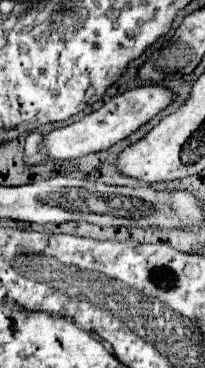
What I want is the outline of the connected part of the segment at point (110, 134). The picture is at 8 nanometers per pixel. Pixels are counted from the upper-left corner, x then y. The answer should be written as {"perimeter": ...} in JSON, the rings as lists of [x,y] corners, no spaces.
{"perimeter":[[[143,86],[143,88],[129,90],[125,94],[111,98],[107,104],[103,104],[99,110],[87,114],[79,122],[51,130],[49,134],[45,134],[39,150],[45,154],[45,160],[57,160],[57,162],[77,160],[81,156],[107,150],[113,144],[117,144],[119,140],[127,138],[139,126],[149,122],[153,116],[157,116],[163,108],[167,108],[171,98],[173,98],[173,94],[167,88],[161,88],[161,86]]]}

